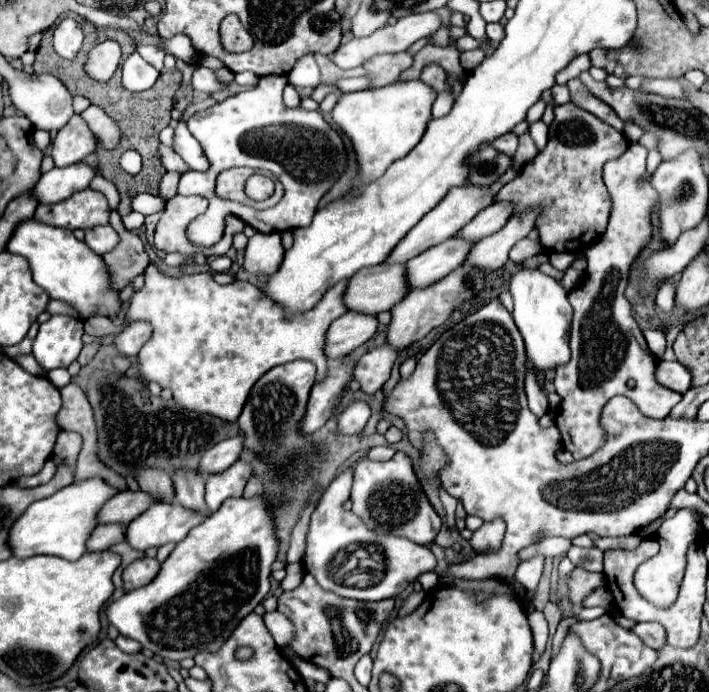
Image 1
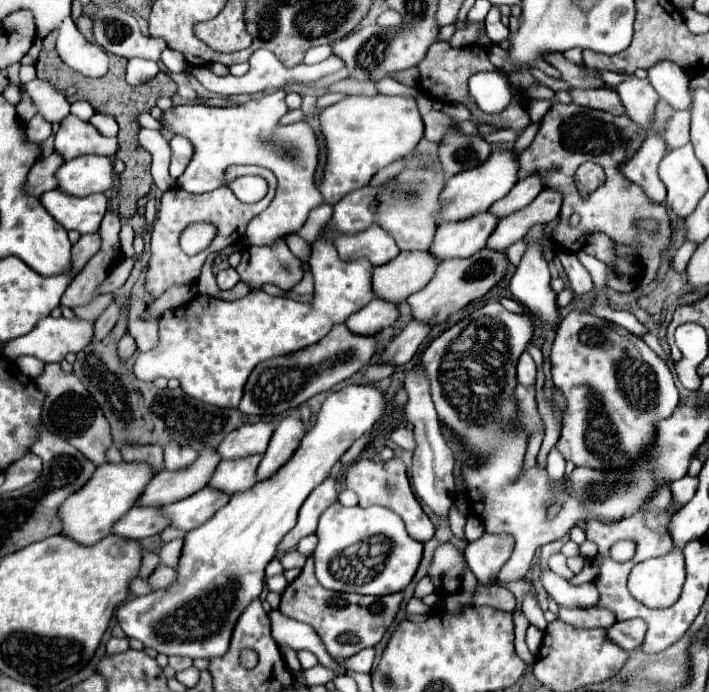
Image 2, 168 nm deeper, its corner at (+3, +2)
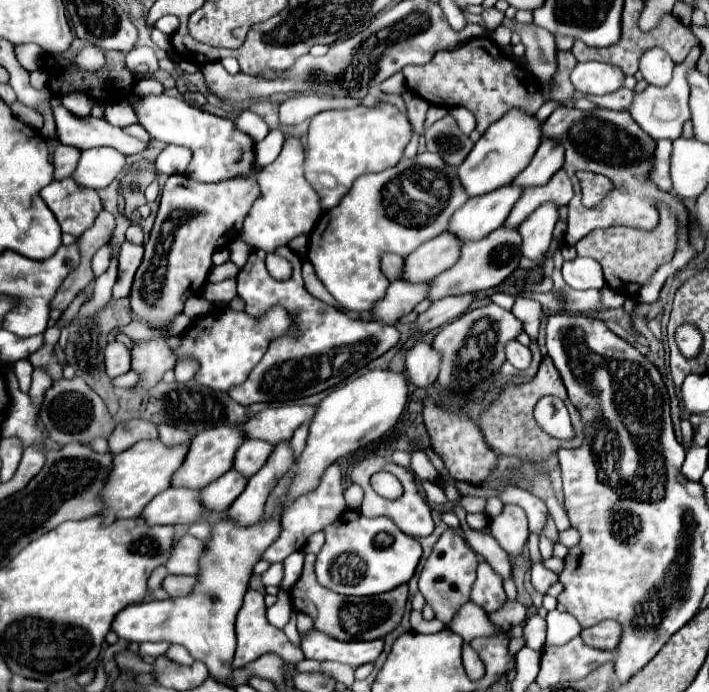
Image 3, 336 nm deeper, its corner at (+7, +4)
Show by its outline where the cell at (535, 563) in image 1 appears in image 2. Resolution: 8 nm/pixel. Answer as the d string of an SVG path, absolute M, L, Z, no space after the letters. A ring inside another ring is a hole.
M534 586L524 594L524 602L522 602L522 612L526 614L528 622L534 624L536 628L544 630L546 628L546 620L544 620L544 612L542 608L538 606L538 600L536 600L536 590Z

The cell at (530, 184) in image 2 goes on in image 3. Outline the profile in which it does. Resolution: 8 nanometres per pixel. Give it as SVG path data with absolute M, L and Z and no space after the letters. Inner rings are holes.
M544 140L536 150L530 164L516 176L518 186L542 186L554 176L564 164L564 148L556 140Z

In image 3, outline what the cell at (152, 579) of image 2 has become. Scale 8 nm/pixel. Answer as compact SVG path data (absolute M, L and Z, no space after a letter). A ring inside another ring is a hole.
M168 576L164 580L164 590L170 596L188 596L196 586L196 576Z

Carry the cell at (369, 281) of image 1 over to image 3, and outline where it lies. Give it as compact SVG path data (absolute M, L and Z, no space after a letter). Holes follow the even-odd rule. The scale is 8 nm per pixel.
M442 232L440 236L418 246L410 256L406 256L404 280L410 282L430 282L444 270L452 268L460 258L462 240L452 232Z

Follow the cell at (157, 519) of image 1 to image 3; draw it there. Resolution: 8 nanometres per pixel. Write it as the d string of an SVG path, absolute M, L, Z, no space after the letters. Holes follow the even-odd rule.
M228 470L218 480L208 484L202 490L202 504L206 510L218 510L224 512L230 508L230 504L244 492L248 484L248 478L242 476L238 470Z

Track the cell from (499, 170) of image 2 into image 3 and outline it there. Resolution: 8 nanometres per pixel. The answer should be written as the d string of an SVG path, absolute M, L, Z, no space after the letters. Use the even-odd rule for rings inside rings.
M516 108L508 110L482 134L482 138L474 144L468 158L458 166L458 176L468 196L480 196L510 184L522 172L522 168L528 166L540 142L542 142L542 122L538 122L534 116L522 110Z

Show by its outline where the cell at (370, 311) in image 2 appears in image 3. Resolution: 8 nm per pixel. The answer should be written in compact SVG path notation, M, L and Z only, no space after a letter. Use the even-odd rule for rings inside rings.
M398 280L392 282L384 300L376 304L374 308L374 318L386 324L396 324L404 314L412 312L414 306L422 300L428 298L428 286L430 282L408 282L408 280Z

